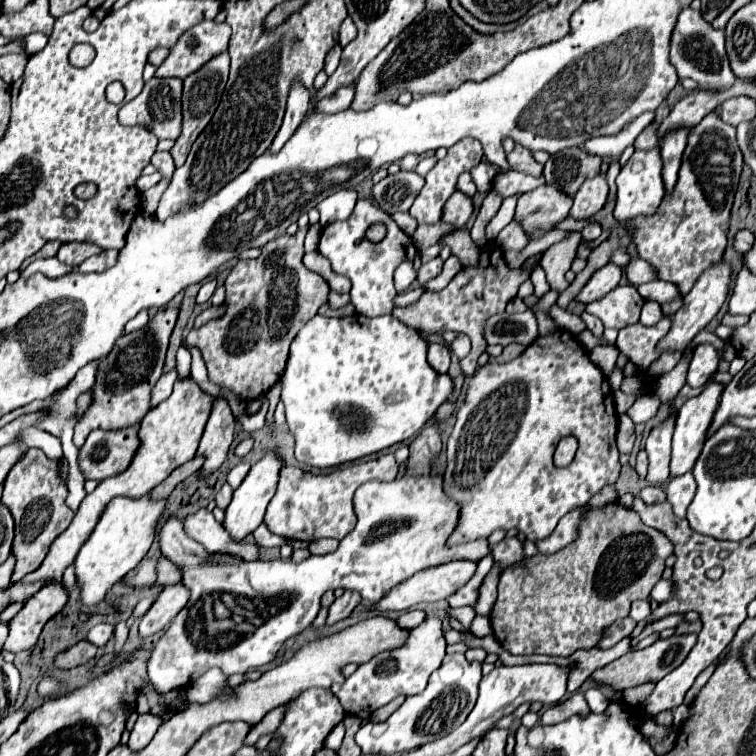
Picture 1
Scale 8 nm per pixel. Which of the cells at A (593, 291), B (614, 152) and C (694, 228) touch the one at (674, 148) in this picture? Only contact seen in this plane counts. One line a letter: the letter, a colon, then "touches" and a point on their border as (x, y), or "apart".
A: apart
B: apart
C: touches (680, 163)

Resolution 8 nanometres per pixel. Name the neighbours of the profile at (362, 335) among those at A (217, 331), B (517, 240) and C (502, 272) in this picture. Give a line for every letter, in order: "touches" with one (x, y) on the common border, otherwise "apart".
A: touches (291, 343)
B: apart
C: touches (404, 323)

